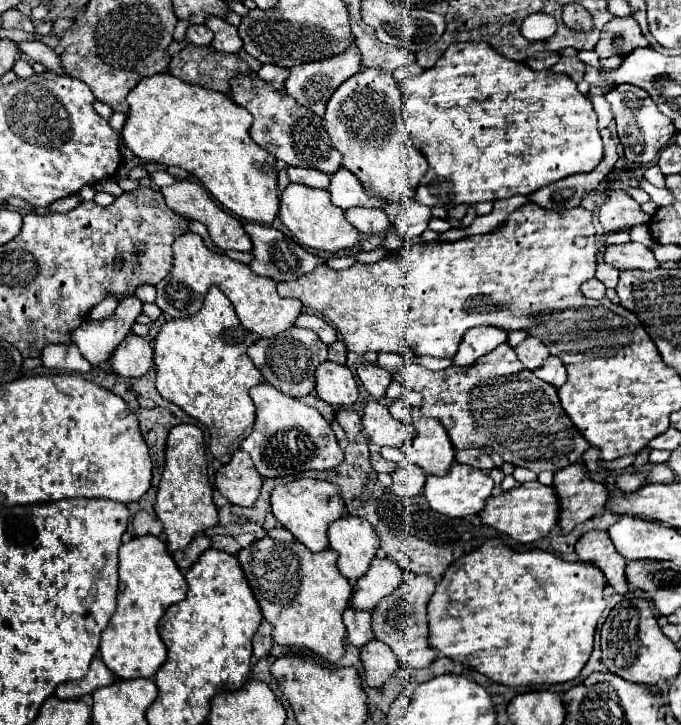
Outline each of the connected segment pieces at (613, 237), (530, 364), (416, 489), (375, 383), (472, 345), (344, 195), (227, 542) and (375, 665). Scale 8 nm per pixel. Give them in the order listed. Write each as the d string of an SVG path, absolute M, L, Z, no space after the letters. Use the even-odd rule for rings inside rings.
M614 232L614 234L608 234L602 242L602 248L606 246L612 246L612 244L628 244L630 242L630 232Z
M528 336L524 342L520 342L514 348L514 352L522 360L522 364L530 370L536 370L550 356L548 348L538 338L532 338L532 336Z
M408 464L404 468L396 468L392 472L392 490L402 498L412 498L422 492L426 482L426 474L420 466Z
M360 364L358 366L358 378L364 384L364 388L374 396L374 398L382 398L386 394L388 384L392 382L392 376L388 370L376 366L376 364Z
M486 324L470 328L462 338L462 346L458 348L458 354L454 356L454 364L468 366L476 362L478 358L482 358L484 354L492 352L498 344L506 340L508 340L508 332L502 328L486 326Z
M340 168L330 176L330 188L328 192L332 194L332 204L348 210L354 206L364 206L364 208L382 208L384 202L378 202L376 198L370 198L364 190L360 180L348 172L346 168Z
M212 536L212 548L224 550L224 552L234 554L234 556L240 552L240 544L232 536Z
M370 640L360 648L360 660L366 672L366 686L370 688L380 688L398 668L396 656L384 642L378 640Z

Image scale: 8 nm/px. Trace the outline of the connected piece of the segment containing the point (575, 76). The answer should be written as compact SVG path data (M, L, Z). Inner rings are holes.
M560 58L550 70L554 72L564 72L568 74L574 82L580 82L584 78L584 62L580 62L578 58Z

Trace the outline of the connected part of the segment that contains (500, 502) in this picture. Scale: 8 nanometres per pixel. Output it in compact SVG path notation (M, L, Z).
M538 480L518 484L500 496L490 496L484 510L480 512L480 520L482 524L512 536L520 544L530 544L544 538L558 526L558 498L552 486L544 486Z

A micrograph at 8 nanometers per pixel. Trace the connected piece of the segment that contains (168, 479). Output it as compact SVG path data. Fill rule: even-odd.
M178 424L170 430L166 442L166 466L154 504L156 516L164 526L168 552L184 550L196 534L216 526L218 522L218 508L212 502L212 486L208 482L204 454L204 434L198 426Z

